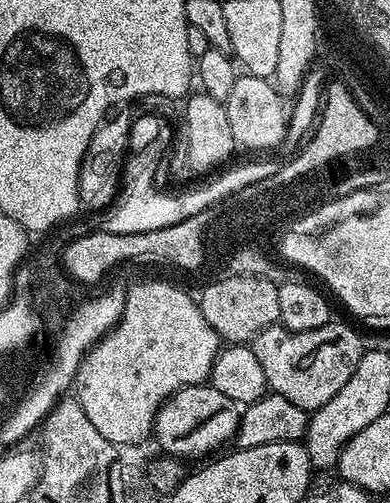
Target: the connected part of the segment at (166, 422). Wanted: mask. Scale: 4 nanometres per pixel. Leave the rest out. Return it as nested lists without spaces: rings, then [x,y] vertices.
[[[210,383],[194,384],[174,392],[155,413],[153,440],[159,443],[159,448],[163,451],[160,453],[171,458],[210,457],[220,451],[218,448],[226,440],[230,441],[234,437],[239,428],[240,415],[240,405],[235,404],[233,398],[225,398],[225,394],[211,387]]]

